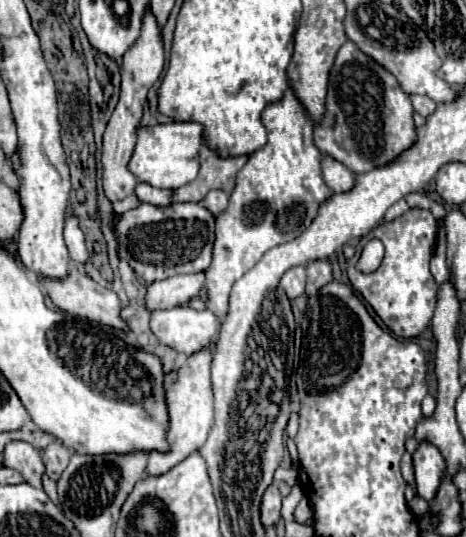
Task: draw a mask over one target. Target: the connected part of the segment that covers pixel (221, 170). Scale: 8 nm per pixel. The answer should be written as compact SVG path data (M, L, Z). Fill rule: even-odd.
M202 146L202 152L198 154L200 154L198 176L190 184L174 190L174 202L200 202L214 188L230 194L236 184L238 170L248 160L248 156L220 158L208 146Z

